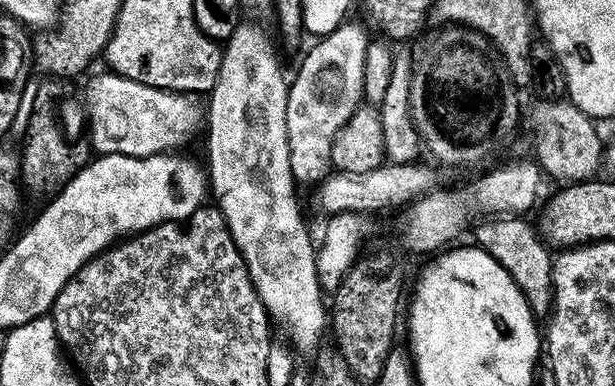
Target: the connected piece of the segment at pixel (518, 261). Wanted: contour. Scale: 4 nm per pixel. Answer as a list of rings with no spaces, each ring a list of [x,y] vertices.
[[[497,216],[492,220],[481,220],[477,226],[476,245],[487,251],[495,261],[509,273],[511,280],[521,290],[521,295],[525,298],[529,309],[534,315],[548,315],[553,306],[553,258],[538,233],[524,222],[521,216]]]

